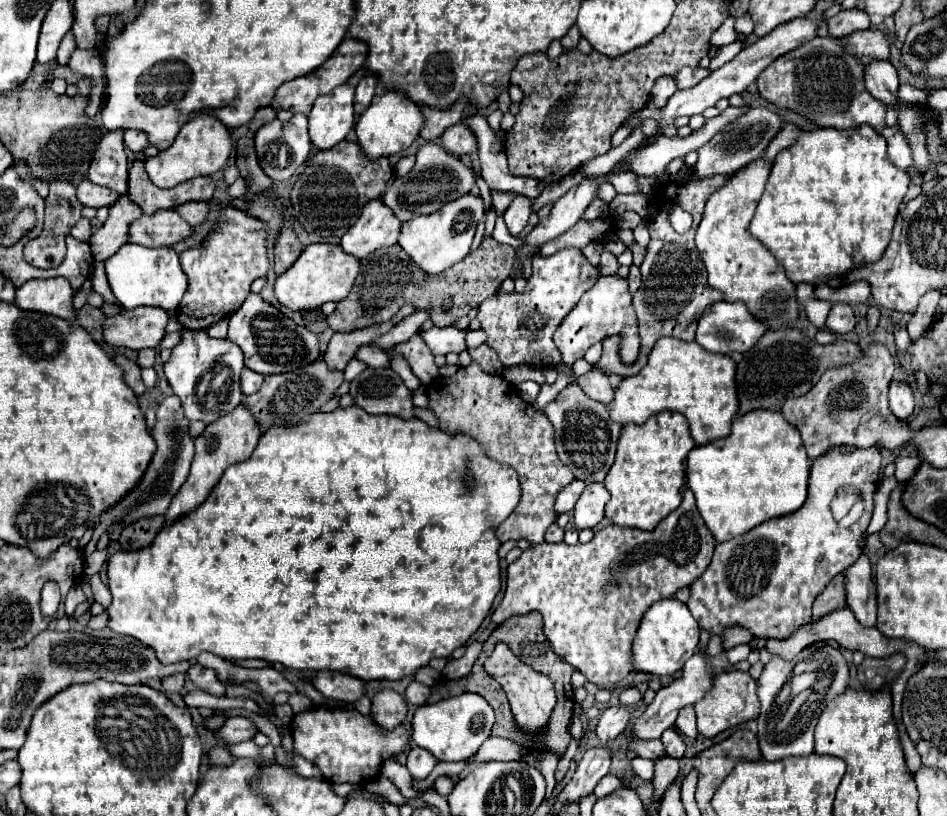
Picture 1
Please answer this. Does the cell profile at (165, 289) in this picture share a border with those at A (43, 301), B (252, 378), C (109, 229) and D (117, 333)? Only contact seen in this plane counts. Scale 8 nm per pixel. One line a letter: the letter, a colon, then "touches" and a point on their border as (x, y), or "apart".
A: apart
B: apart
C: touches (116, 251)
D: touches (148, 306)

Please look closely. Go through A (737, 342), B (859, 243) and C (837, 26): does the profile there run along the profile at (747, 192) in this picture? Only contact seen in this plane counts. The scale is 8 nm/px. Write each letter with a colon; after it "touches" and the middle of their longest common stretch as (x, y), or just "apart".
A: touches (748, 311)
B: touches (760, 241)
C: apart

